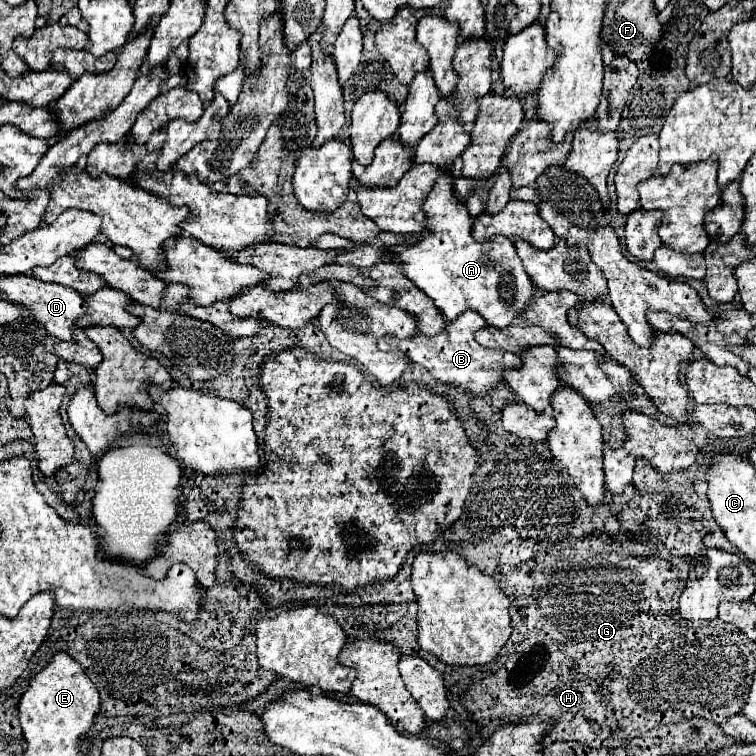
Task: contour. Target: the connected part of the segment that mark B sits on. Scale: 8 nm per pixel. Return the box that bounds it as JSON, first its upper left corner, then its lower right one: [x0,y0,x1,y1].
[397,309,503,395]

